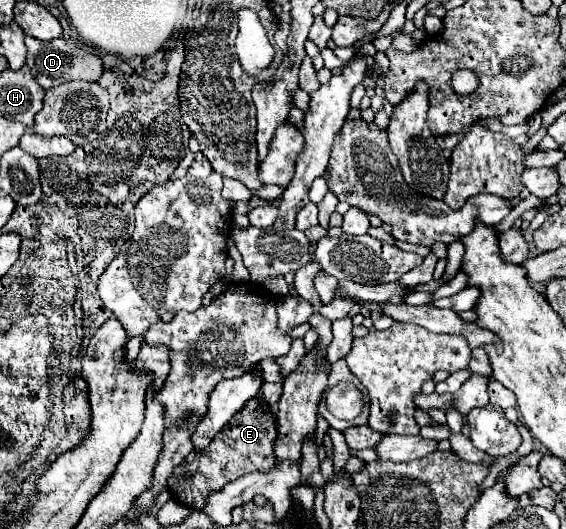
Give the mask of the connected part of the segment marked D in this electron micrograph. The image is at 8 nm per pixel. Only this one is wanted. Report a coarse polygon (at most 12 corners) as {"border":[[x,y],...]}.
{"border":[[25,36],[27,66],[43,88],[97,82],[99,56],[63,38]]}

